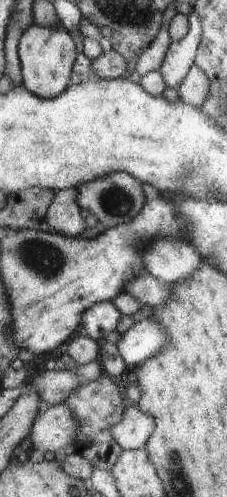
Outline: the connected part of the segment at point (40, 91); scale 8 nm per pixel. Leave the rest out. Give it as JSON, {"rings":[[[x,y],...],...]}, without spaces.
{"rings":[[[35,23],[28,28],[20,42],[24,85],[36,95],[46,99],[60,97],[69,84],[69,74],[75,62],[75,44],[65,27],[48,27]]]}

